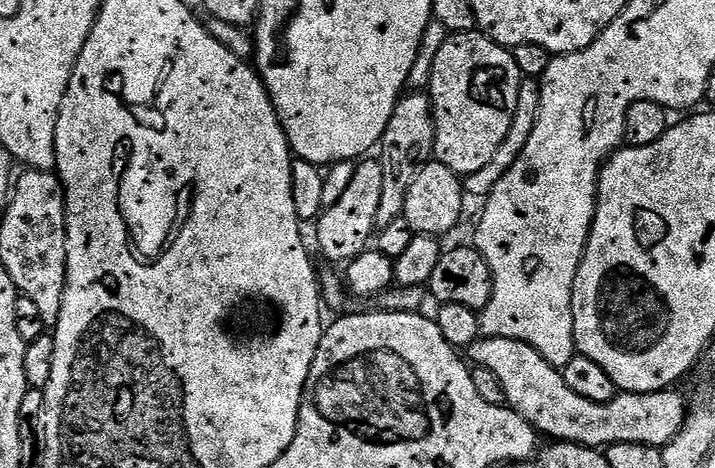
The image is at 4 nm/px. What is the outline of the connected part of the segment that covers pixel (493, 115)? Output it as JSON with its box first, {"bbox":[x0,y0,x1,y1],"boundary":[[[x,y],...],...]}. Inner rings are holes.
{"bbox":[426,32,522,178],"boundary":[[[454,32],[442,42],[442,50],[434,58],[434,70],[430,74],[426,92],[432,101],[432,117],[436,123],[436,137],[432,151],[435,163],[446,166],[461,178],[478,174],[498,154],[498,146],[506,142],[514,114],[518,110],[518,90],[522,77],[518,62],[514,62],[511,51],[496,44],[489,36],[475,32]]]}

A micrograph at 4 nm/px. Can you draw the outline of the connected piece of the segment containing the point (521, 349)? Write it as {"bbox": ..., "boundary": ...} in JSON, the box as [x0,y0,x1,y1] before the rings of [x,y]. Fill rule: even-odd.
{"bbox":[470,336,686,449],"boundary":[[[484,336],[476,341],[470,349],[472,355],[471,363],[478,368],[491,370],[498,382],[502,382],[502,390],[506,390],[508,399],[507,407],[513,408],[517,414],[528,424],[536,429],[537,433],[544,432],[556,442],[565,444],[585,444],[588,448],[603,449],[610,444],[618,442],[638,442],[646,446],[654,446],[663,449],[664,445],[672,441],[684,425],[686,415],[686,396],[680,390],[665,390],[663,392],[620,392],[608,404],[590,402],[590,398],[581,398],[566,386],[564,374],[561,369],[556,368],[534,346],[526,342],[518,342],[514,338],[498,338],[497,336]]]}

